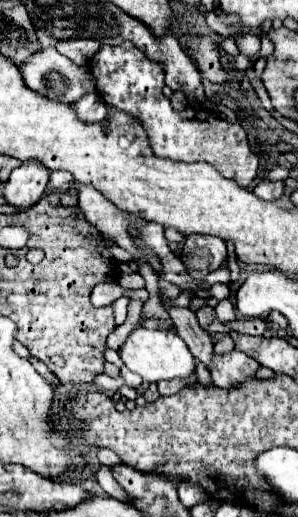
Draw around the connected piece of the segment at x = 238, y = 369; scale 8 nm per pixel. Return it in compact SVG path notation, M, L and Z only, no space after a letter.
M234 350L224 356L214 356L210 374L212 374L212 382L218 388L230 390L230 388L246 384L248 380L254 380L258 368L262 366L254 358L250 358L248 354L240 350Z

